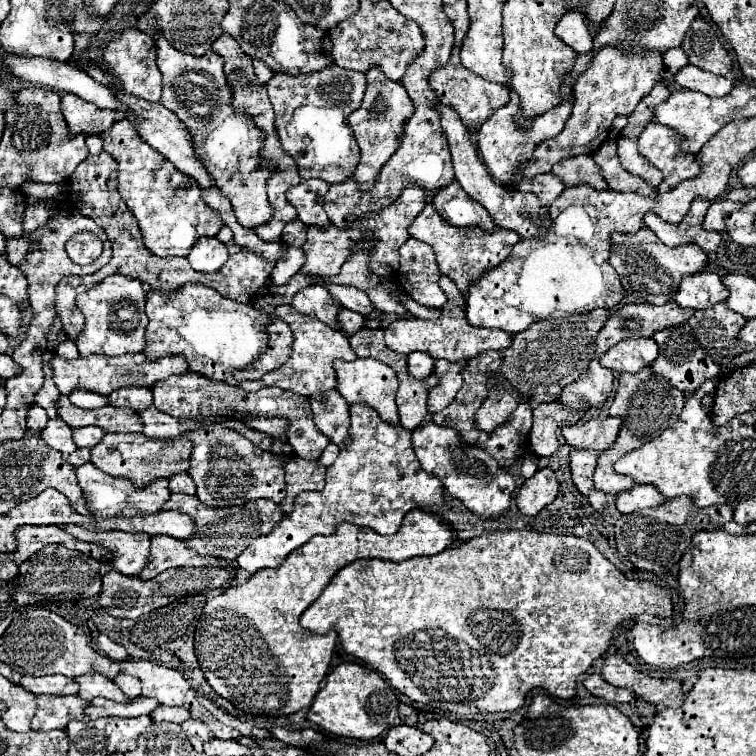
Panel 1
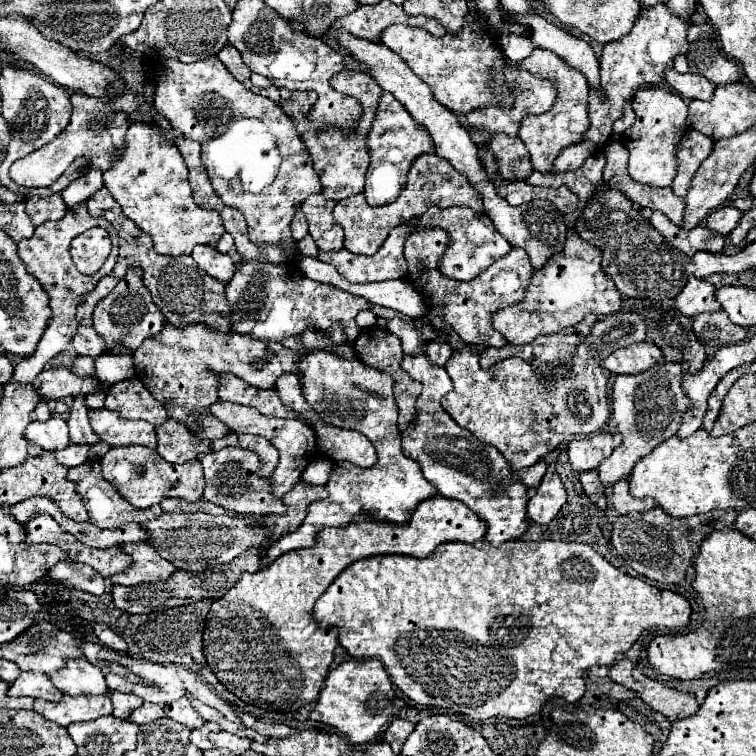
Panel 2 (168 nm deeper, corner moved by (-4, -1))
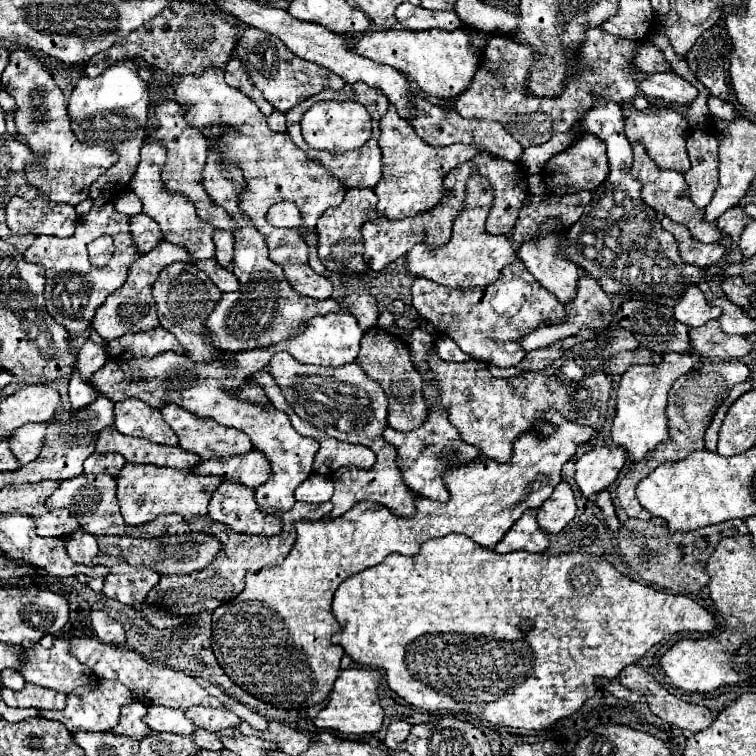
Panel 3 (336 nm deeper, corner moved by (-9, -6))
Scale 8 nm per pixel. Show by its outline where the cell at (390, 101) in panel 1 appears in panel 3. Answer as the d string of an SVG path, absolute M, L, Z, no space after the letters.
M392 107L380 119L380 149L382 149L382 179L374 187L378 195L378 213L388 219L406 219L424 211L430 211L446 195L444 177L464 161L474 159L482 153L478 147L452 145L452 147L430 147L416 137L408 121L404 121Z

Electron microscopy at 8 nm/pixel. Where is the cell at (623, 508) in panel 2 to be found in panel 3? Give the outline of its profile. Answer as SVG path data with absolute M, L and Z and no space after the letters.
M714 361L714 363L704 363L704 365L688 371L686 375L682 375L672 385L672 391L668 393L668 407L666 407L670 439L666 439L666 443L660 443L654 451L648 451L648 455L644 455L644 459L640 459L636 465L632 465L626 479L622 479L618 489L616 489L618 501L624 507L624 511L628 513L628 517L638 517L638 519L650 519L652 517L652 515L648 515L648 511L644 511L644 507L640 507L640 503L636 499L636 485L640 483L640 479L648 477L650 471L654 471L658 465L662 465L666 461L682 461L692 451L704 449L704 433L706 433L706 429L712 421L712 415L716 413L720 403L728 397L730 389L736 383L746 381L748 375L750 375L750 371L744 363Z

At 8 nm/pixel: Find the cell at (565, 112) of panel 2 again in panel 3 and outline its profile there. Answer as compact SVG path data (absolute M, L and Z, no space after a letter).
M586 135L578 139L572 147L552 157L546 167L542 169L540 177L544 179L550 195L566 195L566 193L578 193L582 189L596 189L606 177L608 177L608 159L606 159L606 147L598 137Z

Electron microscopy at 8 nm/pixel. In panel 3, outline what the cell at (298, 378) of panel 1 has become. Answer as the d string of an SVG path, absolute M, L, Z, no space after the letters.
M164 405L162 417L166 419L166 423L174 429L174 433L180 439L180 447L184 451L196 453L202 459L220 459L220 457L234 457L234 455L246 455L246 451L252 451L252 443L248 441L248 435L238 431L238 429L228 429L222 427L218 423L214 423L212 419L198 419L192 413L188 413L182 407L176 405Z

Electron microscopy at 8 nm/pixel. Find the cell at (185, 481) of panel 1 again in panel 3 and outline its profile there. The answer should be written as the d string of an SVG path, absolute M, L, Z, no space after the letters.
M330 501L328 503L320 503L320 505L296 503L286 513L286 517L282 521L280 535L272 535L272 537L240 535L240 533L228 529L226 525L208 519L208 515L192 517L189 522L191 531L202 531L202 533L214 535L214 539L220 539L222 551L216 553L216 559L212 561L212 565L208 565L208 567L204 567L204 569L200 569L196 573L190 573L190 575L166 575L166 577L162 577L160 583L148 593L148 597L156 599L156 601L162 601L168 611L180 613L180 615L196 615L196 613L202 613L202 611L214 611L216 607L220 607L222 603L230 601L232 597L236 597L244 589L246 573L256 573L264 565L282 563L286 559L286 555L292 551L294 539L296 539L294 521L298 521L298 519L318 521L318 519L328 517L330 511L332 511L332 503Z

